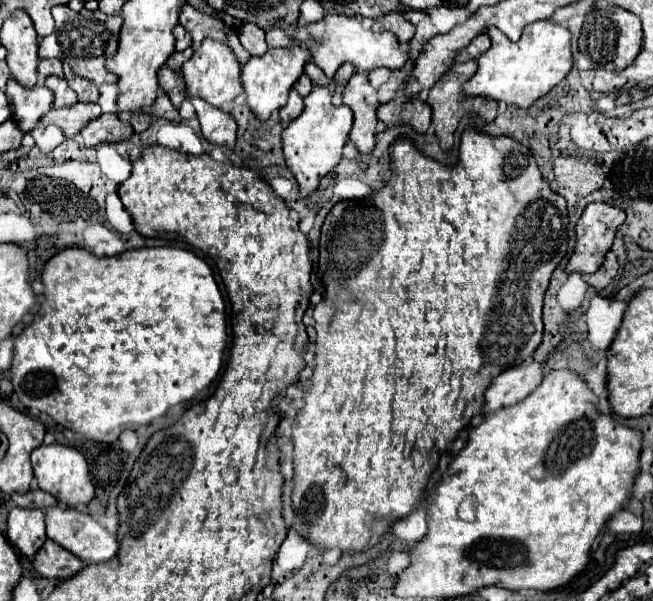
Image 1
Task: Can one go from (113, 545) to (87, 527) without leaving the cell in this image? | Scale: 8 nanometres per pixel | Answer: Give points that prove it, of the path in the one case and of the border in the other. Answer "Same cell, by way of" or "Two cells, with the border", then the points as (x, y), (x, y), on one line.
Same cell, by way of (102, 535)

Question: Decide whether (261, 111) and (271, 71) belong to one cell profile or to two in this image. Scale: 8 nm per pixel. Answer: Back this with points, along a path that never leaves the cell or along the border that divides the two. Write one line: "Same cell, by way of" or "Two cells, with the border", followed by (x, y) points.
Same cell, by way of (264, 99)

